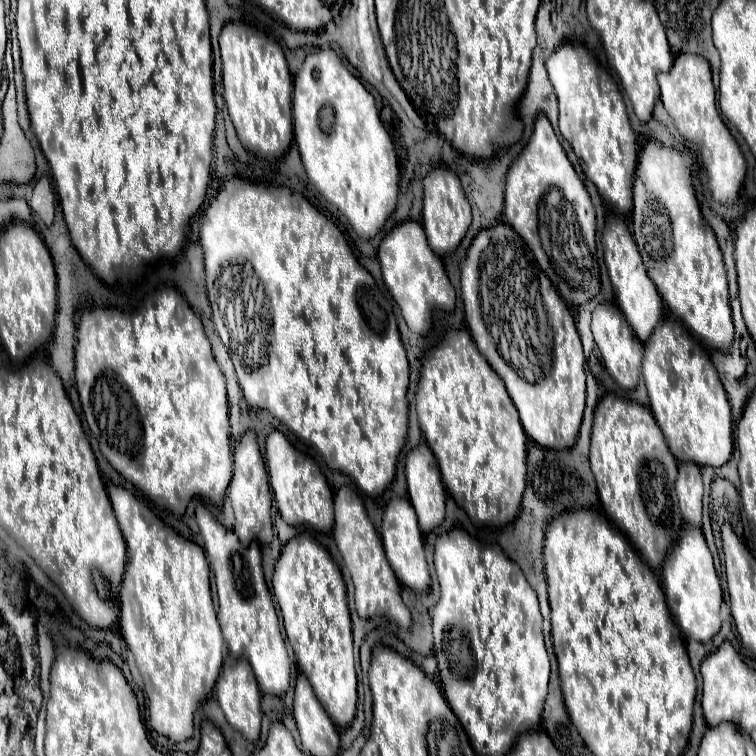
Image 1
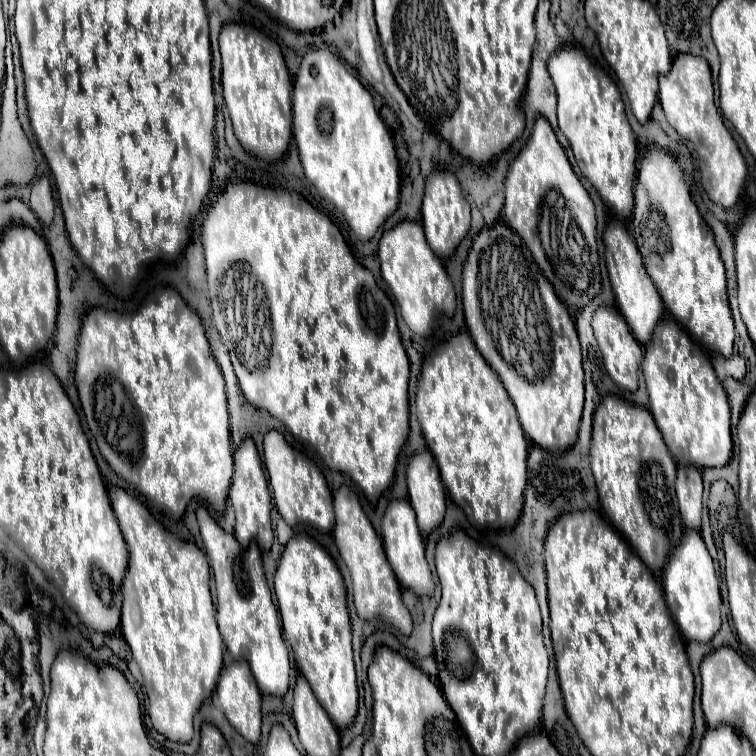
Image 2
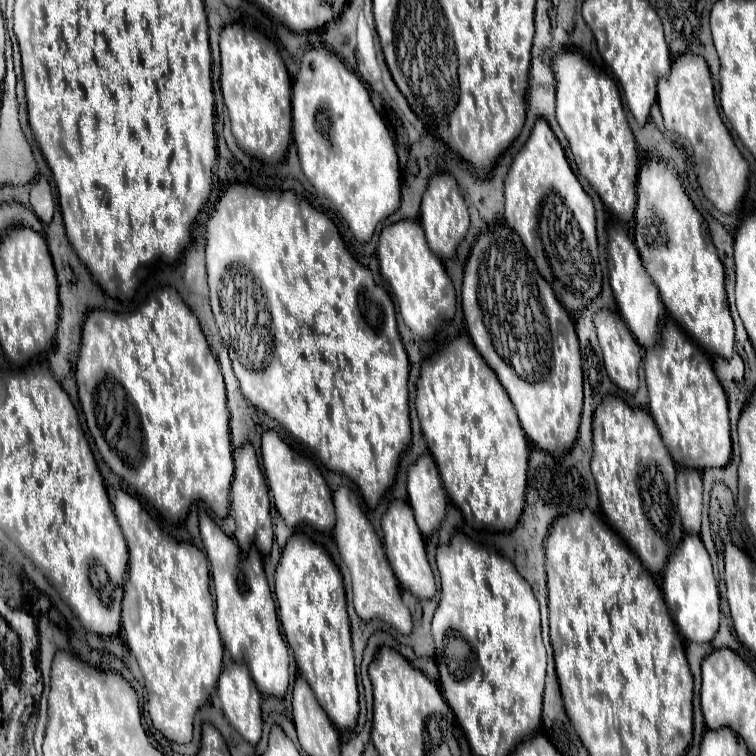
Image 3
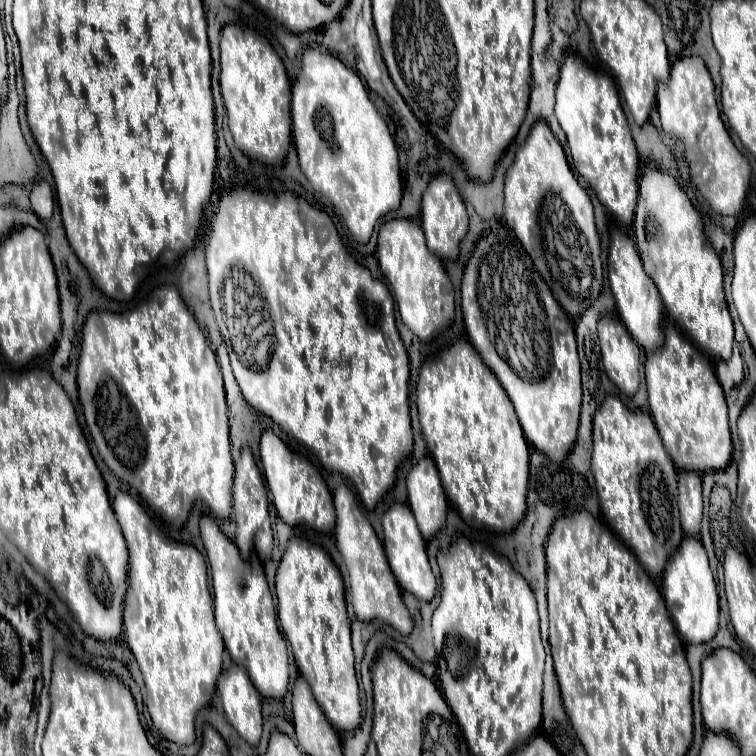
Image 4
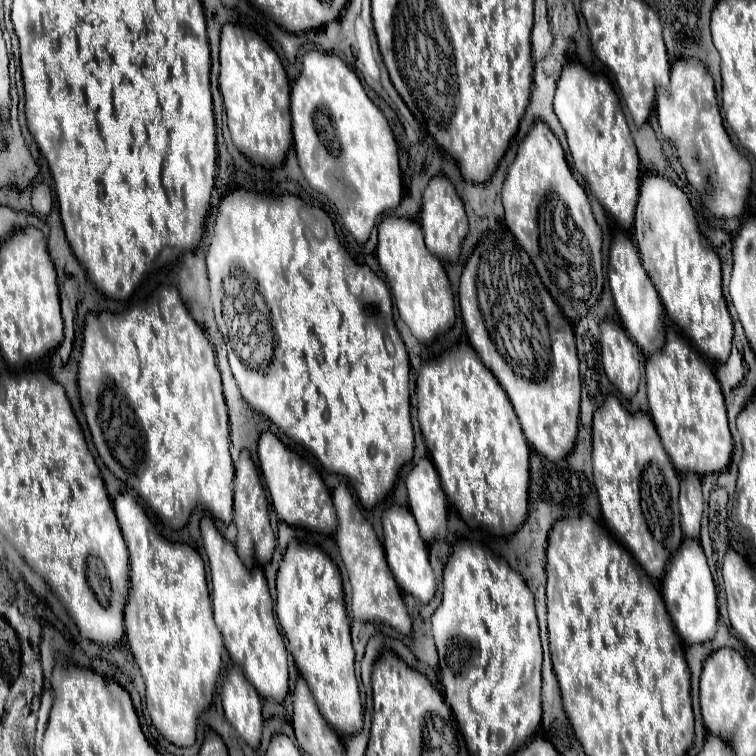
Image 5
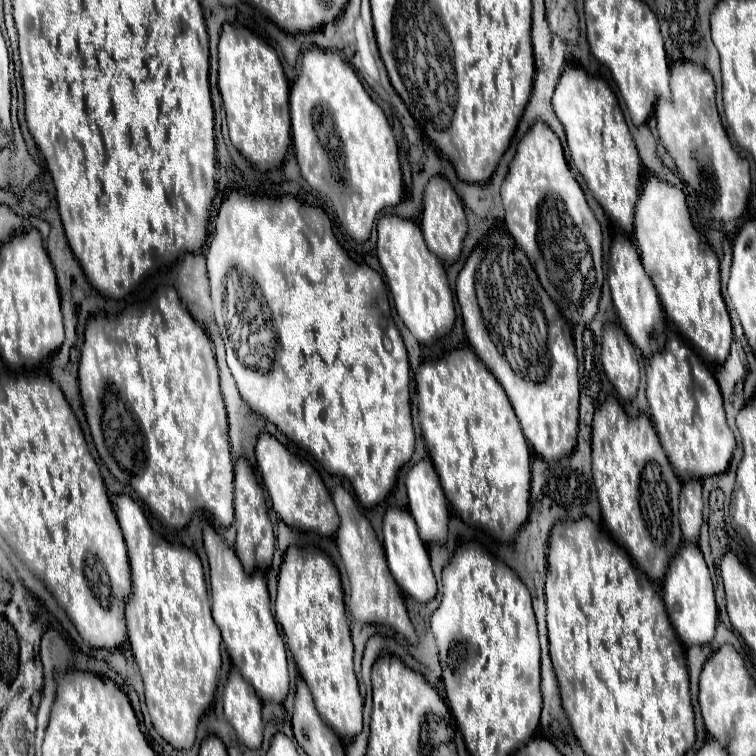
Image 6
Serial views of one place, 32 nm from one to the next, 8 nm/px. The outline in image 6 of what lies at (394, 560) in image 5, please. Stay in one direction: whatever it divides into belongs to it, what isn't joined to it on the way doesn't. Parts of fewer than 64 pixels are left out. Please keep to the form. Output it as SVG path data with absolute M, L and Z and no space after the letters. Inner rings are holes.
M392 506L384 514L382 528L384 528L384 552L386 552L388 568L394 576L394 580L398 582L398 586L402 588L402 592L410 594L418 602L432 600L436 596L436 578L430 568L428 548L416 532L416 522L412 520L412 514L406 508Z

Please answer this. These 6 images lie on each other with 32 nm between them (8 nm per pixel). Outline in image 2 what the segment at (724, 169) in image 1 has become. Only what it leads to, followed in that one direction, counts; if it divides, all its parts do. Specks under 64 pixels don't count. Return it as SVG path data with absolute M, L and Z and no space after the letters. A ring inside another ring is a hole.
M692 54L676 56L672 70L660 76L660 104L666 112L668 122L676 128L676 132L684 140L694 144L698 166L704 178L704 188L710 200L724 208L732 208L742 192L748 166L738 150L738 144L724 126L722 116L718 114L708 62L702 56L692 56Z

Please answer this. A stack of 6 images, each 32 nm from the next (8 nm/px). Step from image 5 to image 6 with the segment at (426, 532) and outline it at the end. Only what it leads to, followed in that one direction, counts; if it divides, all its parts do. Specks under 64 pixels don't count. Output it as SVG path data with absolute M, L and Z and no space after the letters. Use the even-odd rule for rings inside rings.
M430 458L420 460L406 474L408 508L426 544L444 544L448 536L448 502Z

